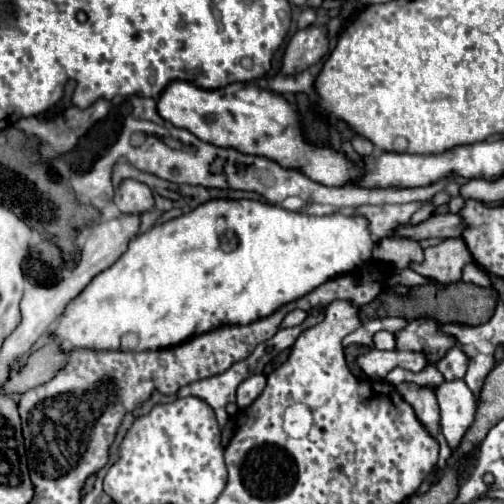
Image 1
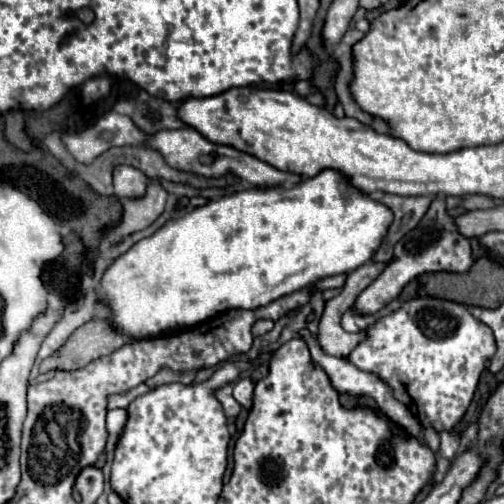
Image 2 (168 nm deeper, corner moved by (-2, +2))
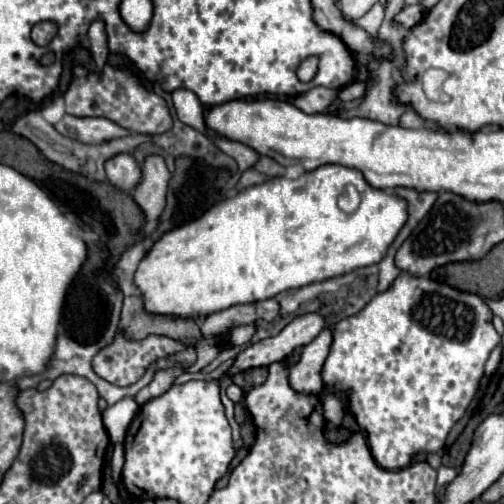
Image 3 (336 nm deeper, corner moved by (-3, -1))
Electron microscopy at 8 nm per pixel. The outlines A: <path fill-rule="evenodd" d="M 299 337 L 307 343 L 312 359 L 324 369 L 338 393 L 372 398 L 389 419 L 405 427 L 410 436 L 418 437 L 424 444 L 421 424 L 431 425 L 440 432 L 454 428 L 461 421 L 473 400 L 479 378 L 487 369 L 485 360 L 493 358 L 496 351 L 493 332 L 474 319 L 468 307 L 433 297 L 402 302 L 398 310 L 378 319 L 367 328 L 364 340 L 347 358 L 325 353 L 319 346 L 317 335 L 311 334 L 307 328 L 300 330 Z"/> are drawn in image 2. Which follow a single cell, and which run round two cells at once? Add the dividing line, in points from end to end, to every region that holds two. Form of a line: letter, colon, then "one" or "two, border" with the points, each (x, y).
A: two, border (346, 358), (356, 367), (373, 372), (382, 378), (420, 424)

